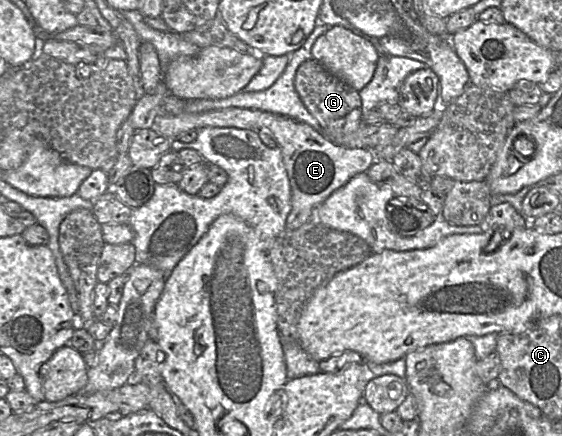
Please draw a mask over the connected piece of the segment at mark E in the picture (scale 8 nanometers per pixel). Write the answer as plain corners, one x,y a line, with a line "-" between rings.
226,108
206,112
182,112
178,115
160,113
152,129
170,140
191,130
204,127
234,127
260,131
268,129
281,149
291,185
291,211
286,219
286,229
296,230
310,220
314,207
323,203
333,192
352,177
367,172
377,160
371,149
347,148
330,140
322,131
292,118
256,109

